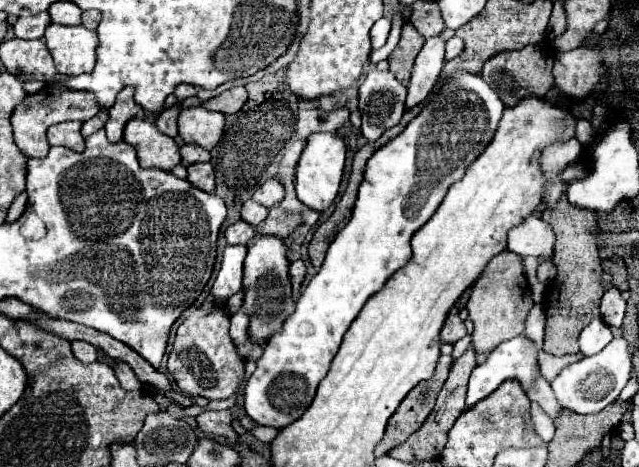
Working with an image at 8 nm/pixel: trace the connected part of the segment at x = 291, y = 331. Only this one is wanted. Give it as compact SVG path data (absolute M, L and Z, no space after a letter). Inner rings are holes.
M453 72L449 78L445 78L437 94L423 106L423 110L407 124L407 128L385 146L375 150L375 154L367 160L365 178L359 186L351 220L331 242L319 274L313 276L297 300L297 308L285 320L283 330L267 342L263 356L257 360L257 370L245 388L245 412L251 420L261 426L281 430L303 416L317 392L317 384L327 374L347 328L357 318L363 304L383 288L391 274L409 262L411 236L435 214L449 186L455 180L461 180L469 164L489 146L503 110L503 102L479 74Z

